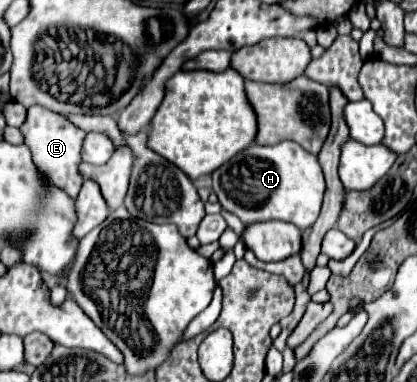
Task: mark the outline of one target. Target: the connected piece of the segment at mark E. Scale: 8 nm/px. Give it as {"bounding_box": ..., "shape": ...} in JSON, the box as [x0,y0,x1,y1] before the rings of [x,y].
{"bounding_box":[20,106,84,198],"shape":[[[30,106],[26,122],[20,126],[24,134],[26,146],[32,150],[32,158],[40,170],[50,178],[50,182],[56,182],[56,186],[62,186],[68,194],[74,194],[74,198],[80,192],[82,186],[82,176],[78,174],[78,164],[80,160],[80,148],[84,140],[84,130],[72,124],[66,116],[52,112],[44,106]]]}

